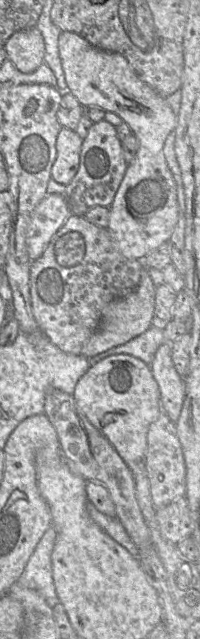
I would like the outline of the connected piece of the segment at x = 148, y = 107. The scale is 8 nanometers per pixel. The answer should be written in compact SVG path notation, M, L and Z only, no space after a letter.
M68 31L62 32L59 36L58 50L68 91L76 97L82 106L97 106L118 115L138 139L136 156L128 164L114 200L109 207L107 230L124 257L139 260L152 250L168 243L180 217L177 185L163 152L167 137L175 131L177 114L168 105L165 97L159 95L139 78L122 55L98 49L81 36Z

